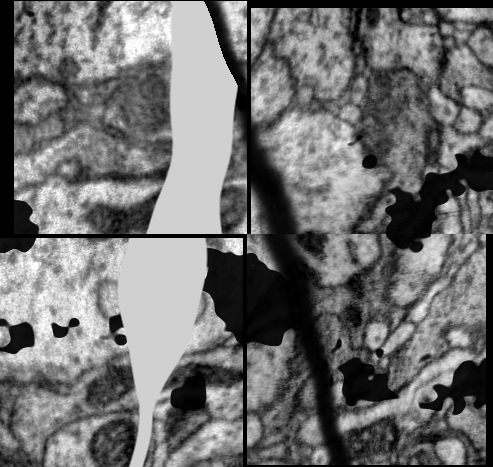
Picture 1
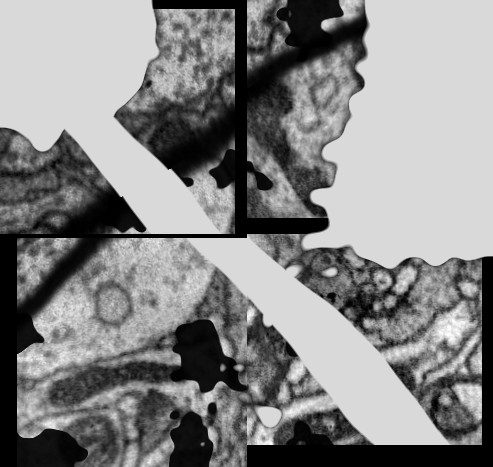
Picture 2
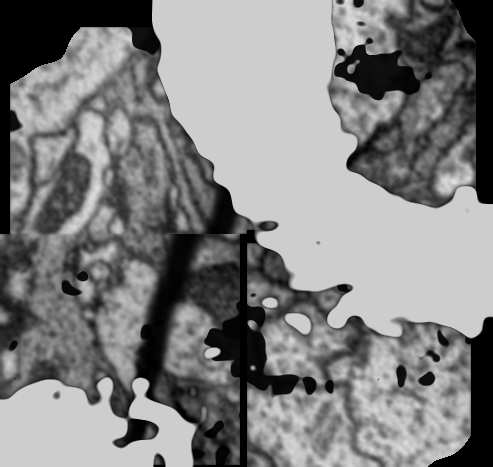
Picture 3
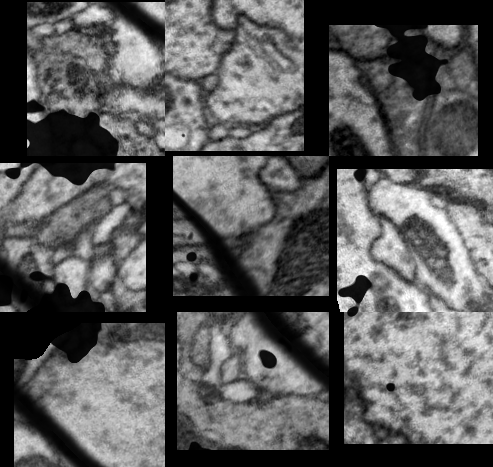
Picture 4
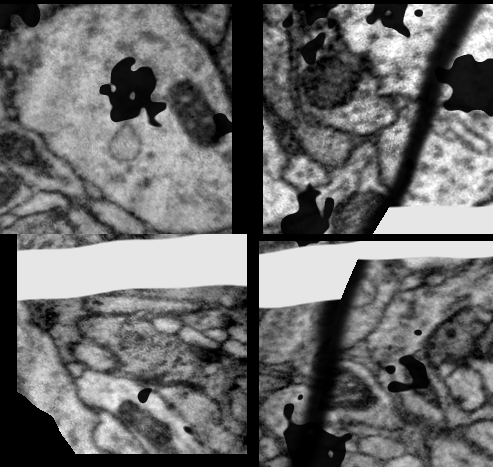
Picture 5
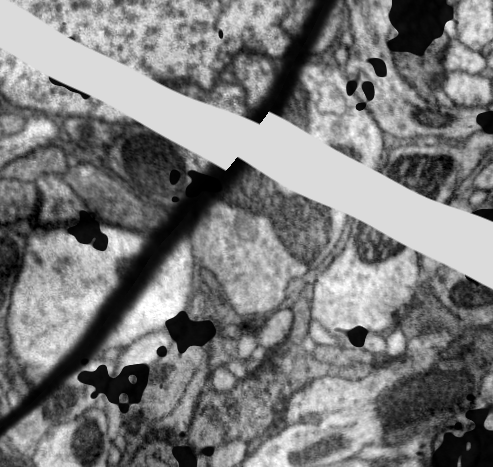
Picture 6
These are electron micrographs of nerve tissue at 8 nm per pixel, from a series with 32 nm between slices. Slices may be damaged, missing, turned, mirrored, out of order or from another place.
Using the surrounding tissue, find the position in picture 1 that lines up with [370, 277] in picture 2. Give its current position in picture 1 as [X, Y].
[366, 336]

